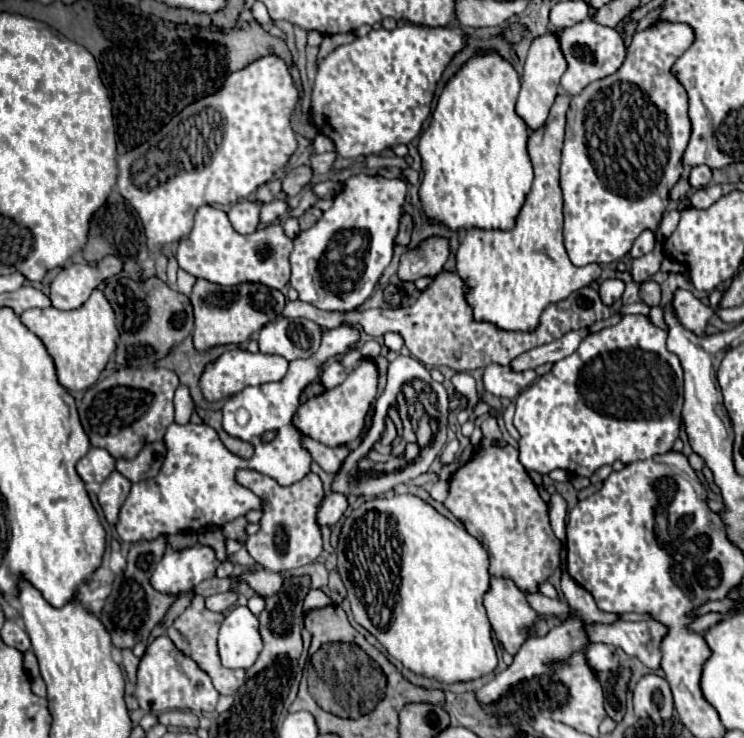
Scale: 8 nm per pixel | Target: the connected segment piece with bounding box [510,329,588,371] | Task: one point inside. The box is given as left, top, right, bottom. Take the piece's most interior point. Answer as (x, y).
(557, 350)

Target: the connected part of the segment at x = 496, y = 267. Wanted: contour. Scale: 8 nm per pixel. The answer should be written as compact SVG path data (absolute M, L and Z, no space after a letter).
M560 93L546 125L528 137L528 155L534 165L532 191L512 231L468 231L456 253L456 273L466 285L474 321L494 323L504 331L534 331L542 311L550 303L566 299L576 289L592 285L600 277L600 265L576 267L562 245L562 191L558 185L560 151L570 97Z

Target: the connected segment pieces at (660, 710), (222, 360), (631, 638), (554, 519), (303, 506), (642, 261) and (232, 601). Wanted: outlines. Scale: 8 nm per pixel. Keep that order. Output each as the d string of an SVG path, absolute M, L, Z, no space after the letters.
M656 673L642 677L634 691L632 691L632 701L634 701L634 715L638 719L652 719L652 721L662 721L670 719L674 711L674 701L670 687L666 679L658 677Z
M230 349L224 351L216 361L210 361L202 375L200 375L200 391L204 395L206 401L218 401L230 395L236 395L238 391L242 391L244 387L250 385L262 385L262 383L270 383L270 381L280 381L288 371L288 361L282 359L280 355L266 355L266 353L250 353L250 351L242 351L242 349Z
M616 621L610 625L602 623L586 623L582 627L586 631L586 637L592 643L606 643L624 649L626 655L638 657L648 669L658 671L660 669L660 641L666 635L666 627L658 621L638 621L638 623L626 623Z
M554 493L550 499L550 523L552 523L556 537L560 541L564 541L566 539L566 531L564 531L564 527L566 527L566 501L558 493Z
M238 471L238 483L256 493L262 501L262 519L258 533L246 539L248 553L268 571L286 571L296 569L306 563L314 563L322 553L322 531L318 525L318 507L324 499L324 485L316 473L302 477L298 483L280 485L268 475L254 471Z
M656 243L654 251L650 251L650 253L642 255L642 257L634 259L632 269L630 269L630 273L632 273L632 281L636 281L636 283L644 283L646 277L658 273L658 271L660 271L660 263L662 263L662 259L664 259L664 255L662 255L662 247L660 247L660 243Z
M226 591L226 593L206 597L206 607L210 611L228 611L228 609L236 607L236 601L238 601L238 593L236 591Z

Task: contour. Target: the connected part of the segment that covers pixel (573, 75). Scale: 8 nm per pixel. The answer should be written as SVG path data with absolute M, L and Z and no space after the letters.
M584 19L582 23L574 23L574 27L554 29L554 35L558 35L562 55L568 63L568 69L562 75L562 87L568 95L578 95L588 83L618 71L618 67L622 65L624 55L626 55L624 41L622 41L620 33L610 27L602 27L602 25L594 23L592 19Z

